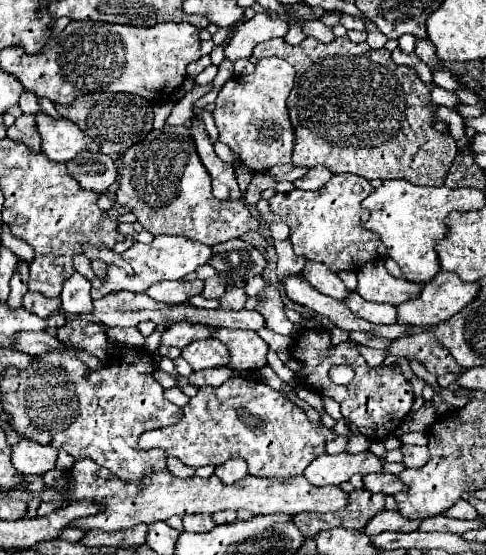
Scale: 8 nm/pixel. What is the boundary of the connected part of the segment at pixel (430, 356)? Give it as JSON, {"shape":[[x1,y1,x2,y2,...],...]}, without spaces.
{"shape":[[418,333,396,339,386,347,386,355,416,359,434,375,456,373,460,369,460,365,450,357,448,349,444,349,442,345,438,345,438,341,434,341,432,333]]}

